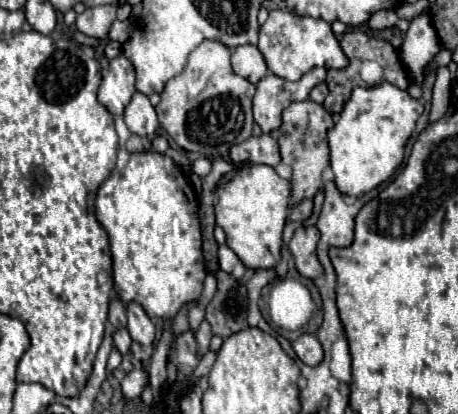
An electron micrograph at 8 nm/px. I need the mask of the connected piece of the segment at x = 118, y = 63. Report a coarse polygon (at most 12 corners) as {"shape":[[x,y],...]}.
{"shape":[[119,54],[109,62],[99,102],[117,116],[135,92],[135,66]]}

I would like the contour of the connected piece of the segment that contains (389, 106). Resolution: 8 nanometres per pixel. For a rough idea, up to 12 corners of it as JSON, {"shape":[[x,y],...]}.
{"shape":[[381,82],[353,88],[327,132],[341,194],[403,162],[423,104]]}

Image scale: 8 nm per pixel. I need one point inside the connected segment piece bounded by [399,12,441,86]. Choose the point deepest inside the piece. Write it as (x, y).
(421, 44)

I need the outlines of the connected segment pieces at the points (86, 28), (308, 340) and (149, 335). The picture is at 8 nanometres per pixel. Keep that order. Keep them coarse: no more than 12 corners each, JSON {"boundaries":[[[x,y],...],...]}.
{"boundaries":[[[95,6],[79,14],[75,26],[105,42],[117,20],[115,6]],[[301,334],[293,342],[299,360],[317,366],[323,360],[317,336]],[[127,304],[127,330],[141,346],[155,342],[155,322],[141,304]]]}

